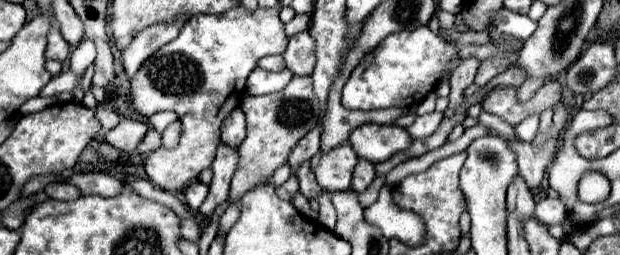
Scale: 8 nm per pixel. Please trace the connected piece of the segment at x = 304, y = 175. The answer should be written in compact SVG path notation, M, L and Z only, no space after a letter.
M306 162L302 168L298 168L296 176L298 176L298 180L300 180L300 192L302 192L308 200L314 200L316 196L320 196L322 188L318 186L318 182L316 182L312 170L310 170L310 162Z

